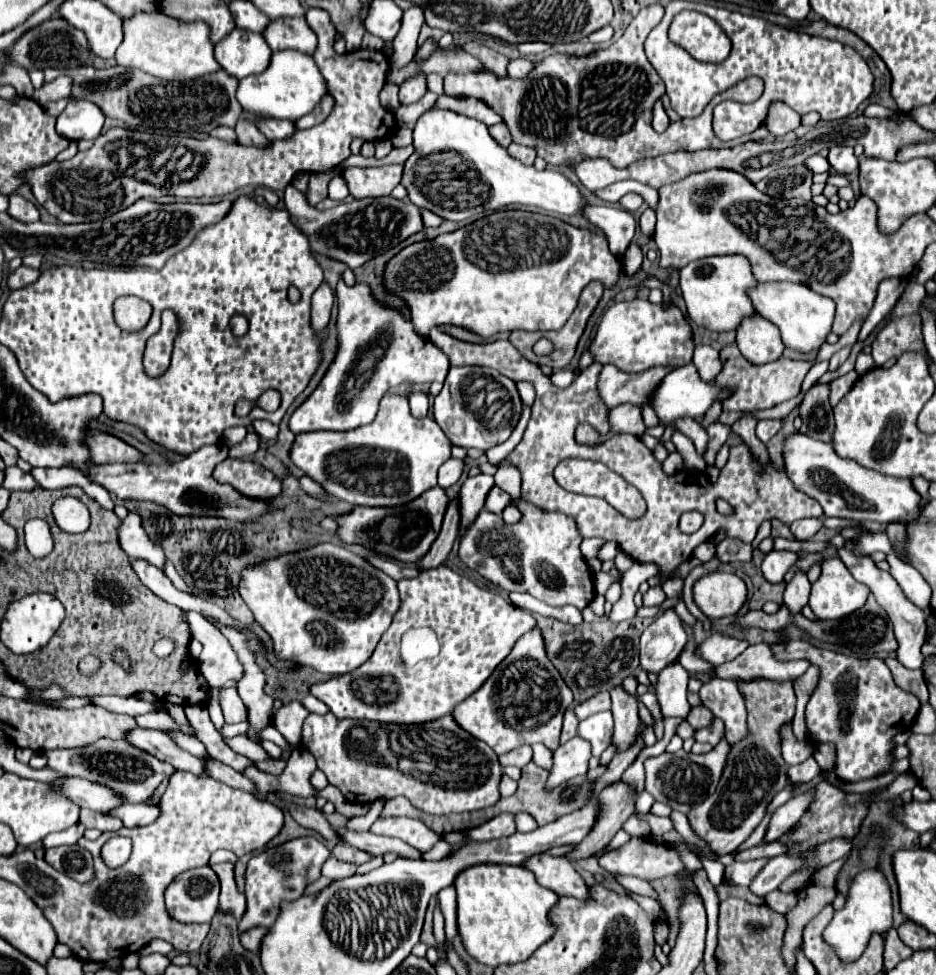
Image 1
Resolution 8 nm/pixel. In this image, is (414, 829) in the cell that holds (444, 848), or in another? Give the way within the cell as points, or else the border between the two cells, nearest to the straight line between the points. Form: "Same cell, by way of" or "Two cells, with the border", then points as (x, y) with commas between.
Two cells, with the border (422, 854), (430, 851), (441, 839), (443, 839)

